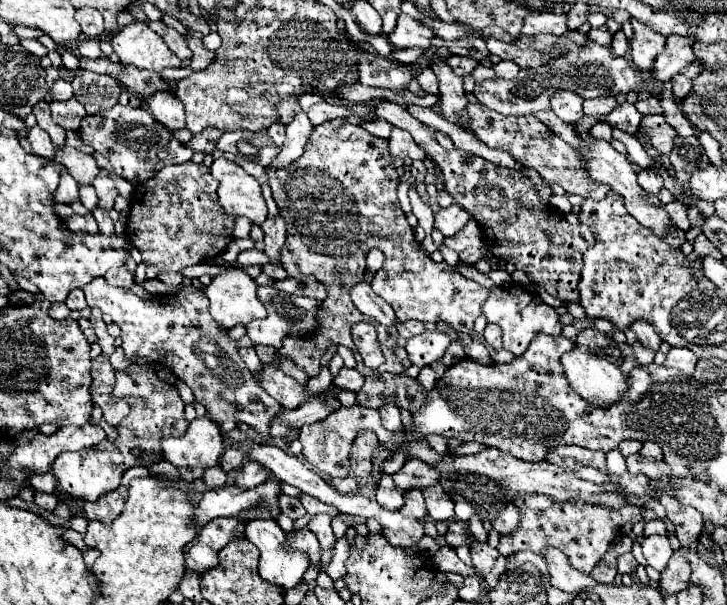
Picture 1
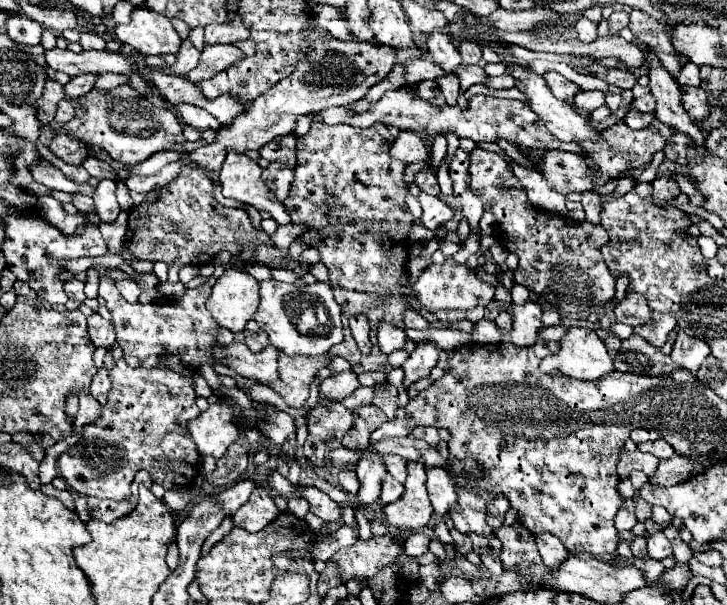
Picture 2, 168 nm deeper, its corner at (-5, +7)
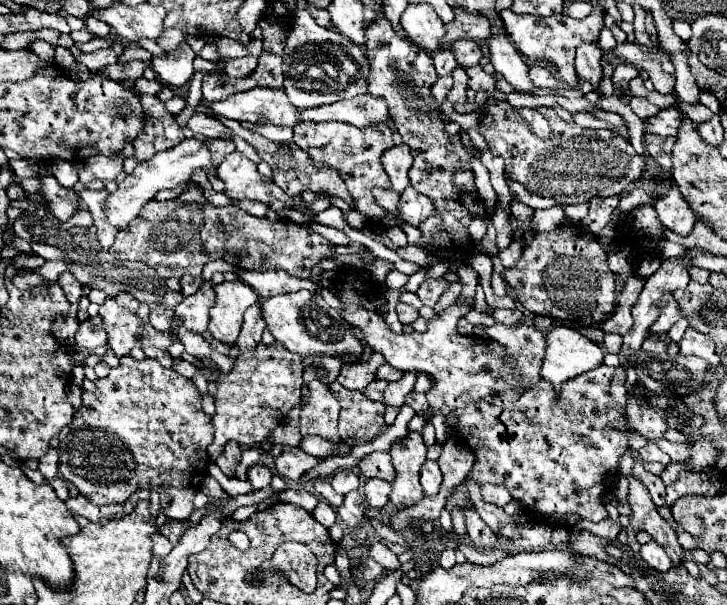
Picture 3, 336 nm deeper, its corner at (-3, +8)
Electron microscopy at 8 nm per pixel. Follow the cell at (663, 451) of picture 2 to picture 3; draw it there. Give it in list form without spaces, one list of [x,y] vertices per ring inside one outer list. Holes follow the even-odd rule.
[[[650,443],[650,445],[640,449],[640,459],[644,459],[644,461],[658,461],[658,463],[664,463],[664,465],[670,463],[670,457],[664,451],[660,451],[658,445],[654,445],[654,443]]]

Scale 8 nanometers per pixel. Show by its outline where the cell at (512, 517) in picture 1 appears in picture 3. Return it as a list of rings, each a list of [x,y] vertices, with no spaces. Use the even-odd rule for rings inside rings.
[[[484,485],[481,487],[481,495],[486,502],[492,503],[498,507],[504,507],[512,500],[505,485]]]

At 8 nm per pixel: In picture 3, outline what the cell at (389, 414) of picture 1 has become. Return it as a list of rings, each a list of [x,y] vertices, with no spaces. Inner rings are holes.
[[[374,379],[366,389],[364,389],[364,395],[372,401],[382,401],[382,393],[384,393],[384,387],[388,385],[388,381],[382,381],[382,379]]]

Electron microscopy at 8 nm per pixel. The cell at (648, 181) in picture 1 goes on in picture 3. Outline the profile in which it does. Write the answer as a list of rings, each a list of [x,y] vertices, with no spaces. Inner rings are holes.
[[[672,185],[672,189],[668,191],[666,197],[656,201],[654,209],[658,213],[658,221],[666,229],[670,229],[682,237],[690,235],[696,221],[692,217],[692,211],[688,209],[688,203],[684,201],[682,193],[676,189],[676,185]]]

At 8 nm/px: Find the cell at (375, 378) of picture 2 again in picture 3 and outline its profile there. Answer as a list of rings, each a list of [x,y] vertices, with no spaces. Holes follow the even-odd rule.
[[[384,363],[384,365],[378,369],[378,375],[376,375],[376,377],[384,379],[384,381],[398,381],[402,375],[404,375],[404,371],[398,371],[398,369],[394,369],[392,365]]]

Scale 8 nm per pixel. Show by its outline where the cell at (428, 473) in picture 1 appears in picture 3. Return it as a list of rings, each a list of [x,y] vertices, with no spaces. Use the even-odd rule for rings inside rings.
[[[370,453],[368,457],[364,457],[360,463],[360,473],[370,479],[370,477],[378,477],[384,481],[392,481],[394,473],[392,473],[392,459],[388,457],[388,453]]]

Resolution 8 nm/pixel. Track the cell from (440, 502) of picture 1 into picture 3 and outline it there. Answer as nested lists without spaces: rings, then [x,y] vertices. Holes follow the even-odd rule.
[[[426,461],[420,469],[420,481],[422,481],[422,489],[426,495],[436,495],[442,483],[442,473],[436,461]]]

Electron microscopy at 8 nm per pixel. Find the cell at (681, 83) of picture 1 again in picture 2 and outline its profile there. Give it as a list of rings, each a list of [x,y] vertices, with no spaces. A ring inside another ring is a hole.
[[[684,86],[680,92],[682,92],[684,110],[690,114],[692,122],[700,124],[710,112],[710,104],[706,100],[706,92],[702,88],[694,88],[694,86]]]

